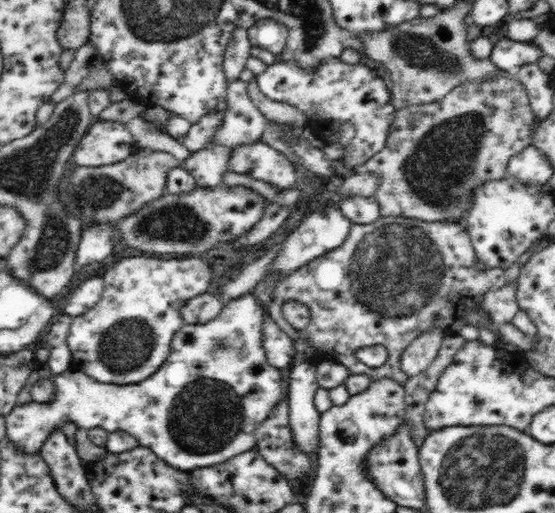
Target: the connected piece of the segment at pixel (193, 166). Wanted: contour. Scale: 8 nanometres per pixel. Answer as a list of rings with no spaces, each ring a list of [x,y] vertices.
[[[240,80],[231,81],[226,89],[227,108],[222,110],[222,122],[211,135],[210,141],[202,149],[192,151],[192,155],[182,161],[182,167],[194,177],[197,185],[218,187],[222,185],[222,178],[226,171],[229,171],[229,157],[232,151],[241,145],[248,145],[258,142],[262,133],[268,128],[269,120],[253,104],[247,92],[247,82]]]

